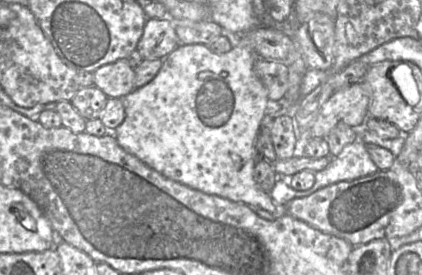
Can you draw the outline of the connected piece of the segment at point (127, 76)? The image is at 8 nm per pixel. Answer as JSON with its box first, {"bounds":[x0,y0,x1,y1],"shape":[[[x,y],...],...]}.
{"bounds":[94,59,135,99],"shape":[[[125,59],[103,65],[94,71],[94,86],[101,89],[108,98],[122,99],[135,89],[135,72]]]}

